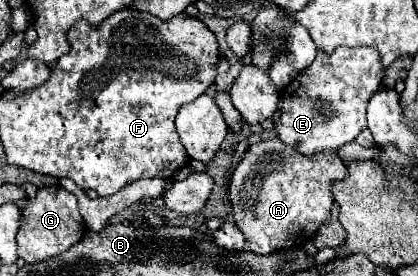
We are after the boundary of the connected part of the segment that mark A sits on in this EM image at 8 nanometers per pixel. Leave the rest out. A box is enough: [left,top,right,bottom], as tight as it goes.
[229,139,347,255]

